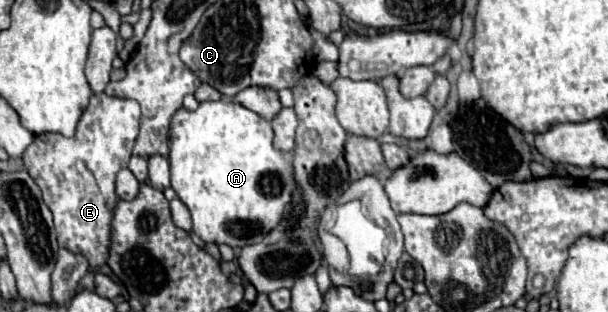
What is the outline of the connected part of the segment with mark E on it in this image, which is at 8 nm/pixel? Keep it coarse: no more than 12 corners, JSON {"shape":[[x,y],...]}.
{"shape":[[94,94],[72,138],[22,160],[58,244],[106,264],[116,174],[138,136],[134,100]]}

